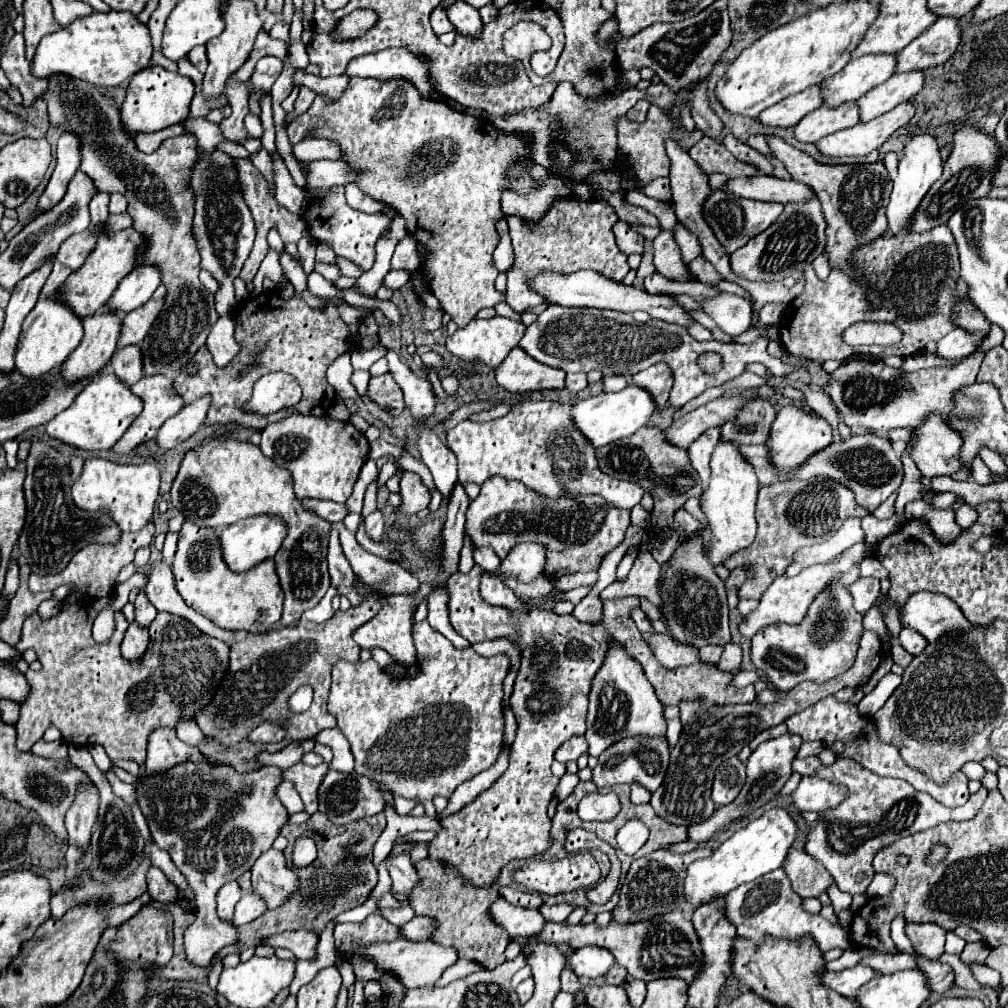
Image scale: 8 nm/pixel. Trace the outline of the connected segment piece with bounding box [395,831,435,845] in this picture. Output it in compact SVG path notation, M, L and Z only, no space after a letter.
M416 831L401 837L395 842L395 845L402 843L403 841L413 841L417 842L429 842L435 837L433 831Z

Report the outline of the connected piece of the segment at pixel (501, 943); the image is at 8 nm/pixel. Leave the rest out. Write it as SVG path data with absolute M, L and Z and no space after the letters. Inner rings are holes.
M427 857L427 859L417 861L415 867L419 871L420 882L411 893L410 905L416 916L437 919L439 929L435 931L435 935L431 939L439 945L453 945L459 951L461 959L477 961L487 969L501 965L505 961L503 951L509 945L509 935L501 925L497 925L493 921L493 917L489 917L489 907L501 897L497 887L509 885L509 871L501 869L501 873L497 877L497 885L491 885L489 889L481 889L481 887L471 885L471 881L463 879L457 873L457 869L453 869L453 865L449 865L449 863L445 865L441 861L433 861ZM429 881L439 883L439 887L443 887L443 891L439 891L439 893L431 891L427 887Z

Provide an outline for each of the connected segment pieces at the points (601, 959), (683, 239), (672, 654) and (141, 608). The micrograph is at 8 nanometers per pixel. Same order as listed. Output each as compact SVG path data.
M581 947L575 951L575 955L571 957L571 967L573 973L577 977L587 977L591 981L605 977L609 973L609 969L615 965L615 957L609 949L605 947Z
M677 225L677 229L675 229L675 242L680 248L681 257L683 257L685 264L690 263L699 253L700 255L702 254L701 245L699 248L698 244L700 243L697 237L693 233L685 231L683 225Z
M657 633L657 635L643 635L645 641L651 645L655 657L659 659L659 663L667 669L675 669L675 667L683 667L683 665L691 665L695 663L703 663L703 665L713 665L713 663L705 663L699 659L699 649L687 647L679 641L673 641L673 637Z
M143 591L137 595L133 605L135 605L135 623L141 627L149 627L157 617L157 609L153 609L153 605L147 601Z

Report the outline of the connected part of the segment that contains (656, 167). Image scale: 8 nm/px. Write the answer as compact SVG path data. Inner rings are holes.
M651 105L647 114L647 123L639 125L639 123L633 123L629 119L619 119L617 123L617 131L619 131L619 149L623 153L629 155L631 159L631 165L629 169L635 173L635 177L643 183L651 181L651 179L657 179L657 177L667 177L669 175L669 157L667 157L667 151L665 151L665 141L669 137L673 137L685 151L689 151L705 133L701 129L693 129L689 133L685 133L685 127L681 125L681 117L679 115L673 115L665 109L661 109L656 105Z

